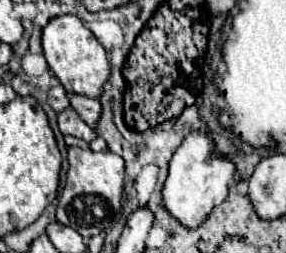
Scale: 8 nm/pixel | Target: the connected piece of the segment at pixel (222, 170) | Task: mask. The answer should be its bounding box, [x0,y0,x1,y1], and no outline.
[162,130,234,230]

